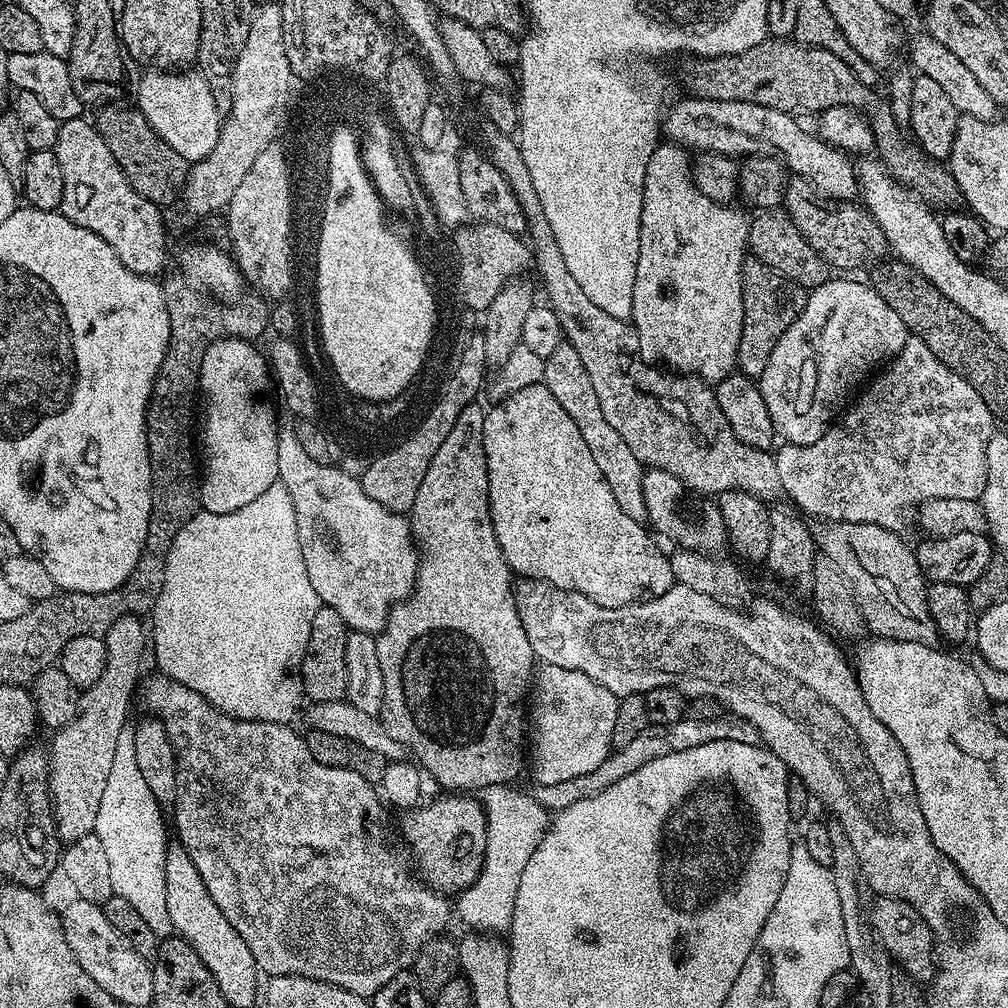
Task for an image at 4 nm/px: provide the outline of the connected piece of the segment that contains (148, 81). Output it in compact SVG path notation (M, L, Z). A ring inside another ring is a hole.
M148 70L145 72L148 73L141 78L140 85L136 88L135 107L139 108L141 114L150 122L152 129L160 135L162 142L166 142L166 146L170 146L190 162L205 160L210 150L214 150L222 127L222 113L214 102L214 94L210 90L206 77L201 76L196 70Z

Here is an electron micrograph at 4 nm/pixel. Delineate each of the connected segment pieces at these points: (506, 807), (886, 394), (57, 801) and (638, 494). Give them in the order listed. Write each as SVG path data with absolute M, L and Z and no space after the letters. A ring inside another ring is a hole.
M495 784L494 786L482 787L478 790L478 799L484 809L487 818L487 846L484 851L484 864L476 879L470 887L459 893L458 912L461 918L475 931L484 934L496 934L498 930L507 931L511 927L514 901L518 894L519 883L522 873L530 860L538 844L548 831L550 814L531 793L520 792L516 787L506 784Z
M910 338L896 359L855 397L851 407L833 423L826 435L818 438L818 442L784 442L775 449L774 455L784 496L792 499L797 505L792 504L807 517L816 516L812 518L833 524L843 520L877 524L900 534L911 520L913 523L914 510L930 499L979 501L982 490L986 490L986 442L990 442L993 431L992 411L982 402L978 390L974 390L970 382L958 378L950 366L934 358L926 342Z
M139 615L123 616L110 630L104 633L106 646L106 670L94 686L83 689L80 697L80 711L75 720L65 728L59 729L50 743L50 778L48 785L52 791L52 814L56 817L56 834L65 845L73 844L78 838L86 838L96 831L98 822L98 805L102 802L102 793L110 779L110 769L114 767L114 753L118 751L118 738L126 735L124 728L128 724L128 711L132 708L132 695L137 695L140 680L140 667L144 664L144 652L149 651L150 636Z
M562 342L554 350L554 354L543 357L543 361L543 384L550 390L550 394L554 394L555 400L562 405L562 410L570 414L574 426L578 426L582 439L586 441L586 447L590 450L598 470L602 470L602 478L606 478L606 486L610 486L618 506L622 506L622 510L630 518L647 521L646 498L642 498L642 482L646 469L638 458L634 458L634 450L626 446L626 441L614 431L614 426L606 422L602 406L594 395L594 386L586 375L586 366L582 366L582 358L578 358L578 350L574 350L571 344Z

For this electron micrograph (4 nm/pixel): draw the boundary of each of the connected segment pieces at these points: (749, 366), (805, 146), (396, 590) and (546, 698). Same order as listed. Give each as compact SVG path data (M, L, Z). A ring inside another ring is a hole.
M755 258L745 259L742 286L744 317L742 338L736 351L736 366L745 376L759 378L762 370L766 370L766 362L770 362L770 350L774 350L778 338L782 338L782 334L786 334L798 314L802 314L808 301L808 292L801 284L793 284L791 280Z
M684 98L662 116L662 132L671 143L683 144L689 150L717 152L733 158L774 156L789 173L809 180L817 192L833 200L855 201L858 196L857 169L840 149L798 130L791 112L758 106L754 102L718 102Z
M281 427L278 431L278 480L290 494L294 502L294 518L298 522L298 546L302 546L302 562L306 562L306 574L310 578L310 586L314 586L314 594L318 594L321 605L325 608L338 610L342 618L348 623L349 629L357 632L378 634L386 626L388 615L392 613L395 605L401 600L408 599L412 595L412 589L416 586L416 572L420 569L420 554L415 540L412 538L412 525L407 515L392 512L386 506L382 506L380 500L370 498L363 490L361 481L351 472L344 471L343 467L335 463L319 465L305 453L305 448L298 442L295 427Z
M544 664L535 673L530 688L530 768L537 785L554 786L556 782L567 782L570 778L579 778L589 770L595 770L613 751L612 735L614 718L618 714L620 700L606 686L594 682L579 670L566 670L562 666Z

